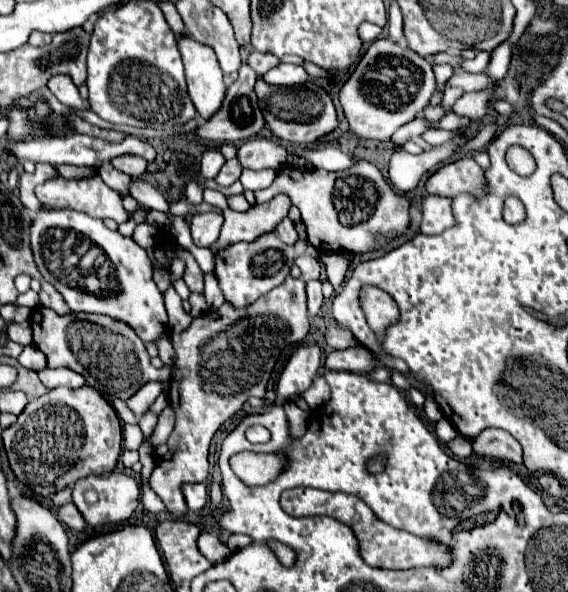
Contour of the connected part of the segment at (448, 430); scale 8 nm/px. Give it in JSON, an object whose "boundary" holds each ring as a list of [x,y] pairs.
{"boundary":[[[441,419],[441,421],[435,423],[435,435],[437,435],[439,441],[447,443],[447,441],[455,439],[455,429],[453,429],[453,425],[447,419]]]}

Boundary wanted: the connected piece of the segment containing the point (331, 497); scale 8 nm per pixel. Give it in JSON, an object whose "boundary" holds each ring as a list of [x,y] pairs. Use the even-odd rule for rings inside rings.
{"boundary":[[[295,487],[281,495],[281,507],[289,511],[289,515],[327,515],[345,525],[349,525],[359,541],[361,559],[371,567],[383,569],[411,569],[421,565],[445,567],[449,563],[449,549],[427,539],[419,539],[411,533],[399,531],[387,523],[383,523],[359,497],[345,493],[327,493],[311,487]]]}

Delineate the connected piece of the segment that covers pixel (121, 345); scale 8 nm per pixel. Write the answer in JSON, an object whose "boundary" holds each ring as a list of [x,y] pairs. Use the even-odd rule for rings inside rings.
{"boundary":[[[39,307],[31,315],[33,343],[47,357],[47,367],[67,367],[85,377],[87,385],[95,387],[105,399],[129,399],[149,381],[169,381],[171,367],[155,369],[145,343],[137,333],[121,321],[107,315],[67,313],[59,315],[49,307]]]}

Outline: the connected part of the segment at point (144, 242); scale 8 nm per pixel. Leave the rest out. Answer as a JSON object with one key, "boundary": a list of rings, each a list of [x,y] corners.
{"boundary":[[[137,225],[135,227],[135,233],[133,233],[133,239],[141,245],[141,247],[151,247],[153,245],[153,239],[155,239],[155,231],[151,225]]]}

